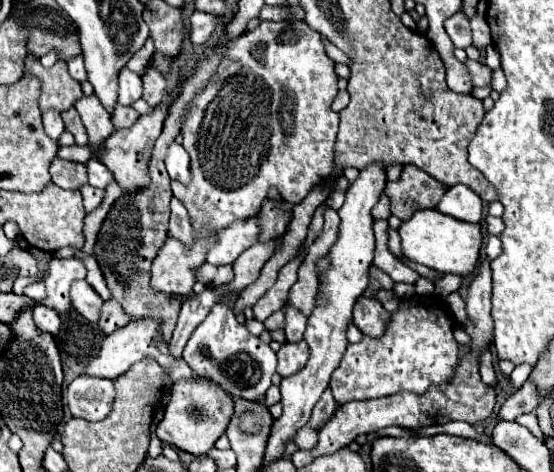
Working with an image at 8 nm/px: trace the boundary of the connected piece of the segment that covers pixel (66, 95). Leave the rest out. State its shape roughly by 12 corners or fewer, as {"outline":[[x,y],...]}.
{"outline":[[26,58],[26,74],[42,82],[40,110],[64,112],[82,96],[66,62],[42,68]]}

